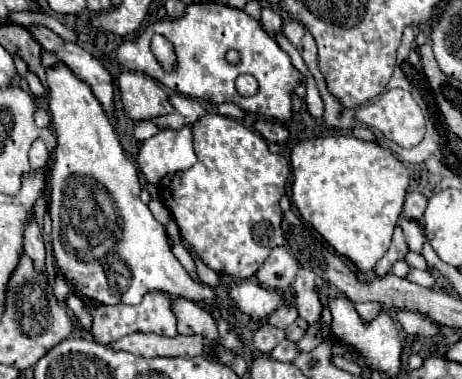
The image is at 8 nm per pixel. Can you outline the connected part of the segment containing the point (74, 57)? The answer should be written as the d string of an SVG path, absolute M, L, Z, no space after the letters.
M30 26L32 36L40 42L42 48L56 52L58 58L82 80L90 86L96 100L102 104L106 116L114 122L114 78L108 74L108 70L90 56L84 48L72 42L64 42L60 36L56 36L46 26Z

